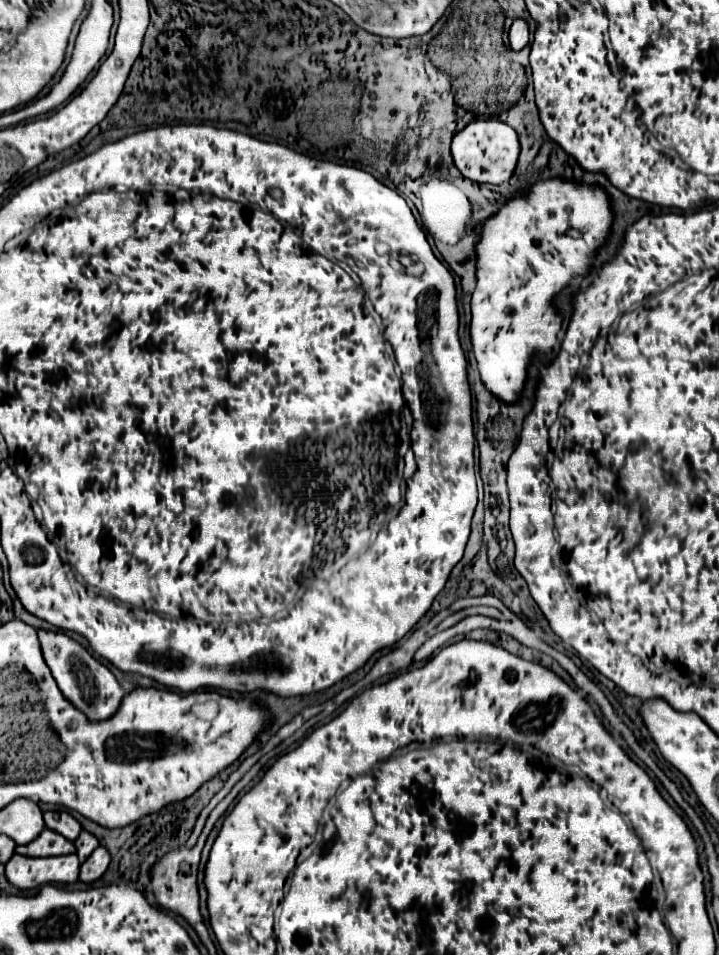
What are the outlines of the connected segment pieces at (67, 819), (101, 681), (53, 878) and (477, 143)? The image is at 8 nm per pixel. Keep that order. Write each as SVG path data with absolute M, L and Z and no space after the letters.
M57 810L55 812L45 812L43 818L45 818L45 824L47 824L49 830L61 832L61 836L65 836L67 840L75 840L79 836L79 832L81 832L81 824L65 810L61 810L61 812L57 812Z
M37 630L37 636L41 642L43 658L57 686L65 694L65 698L71 700L75 708L79 708L85 716L89 716L89 720L105 720L113 716L123 694L121 694L119 682L109 672L109 668L105 668L99 660L95 660L79 642L75 642L67 634L55 634L53 630Z
M77 854L53 858L11 856L5 864L7 880L19 890L35 890L45 884L73 884L79 878Z
M475 120L453 136L451 156L465 178L475 182L501 184L507 182L515 170L519 156L519 140L515 130L501 120Z

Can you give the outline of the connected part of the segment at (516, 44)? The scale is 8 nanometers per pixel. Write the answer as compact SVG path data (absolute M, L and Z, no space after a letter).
M515 20L511 30L509 30L509 48L513 52L519 52L525 48L525 44L529 42L529 28L523 20Z

